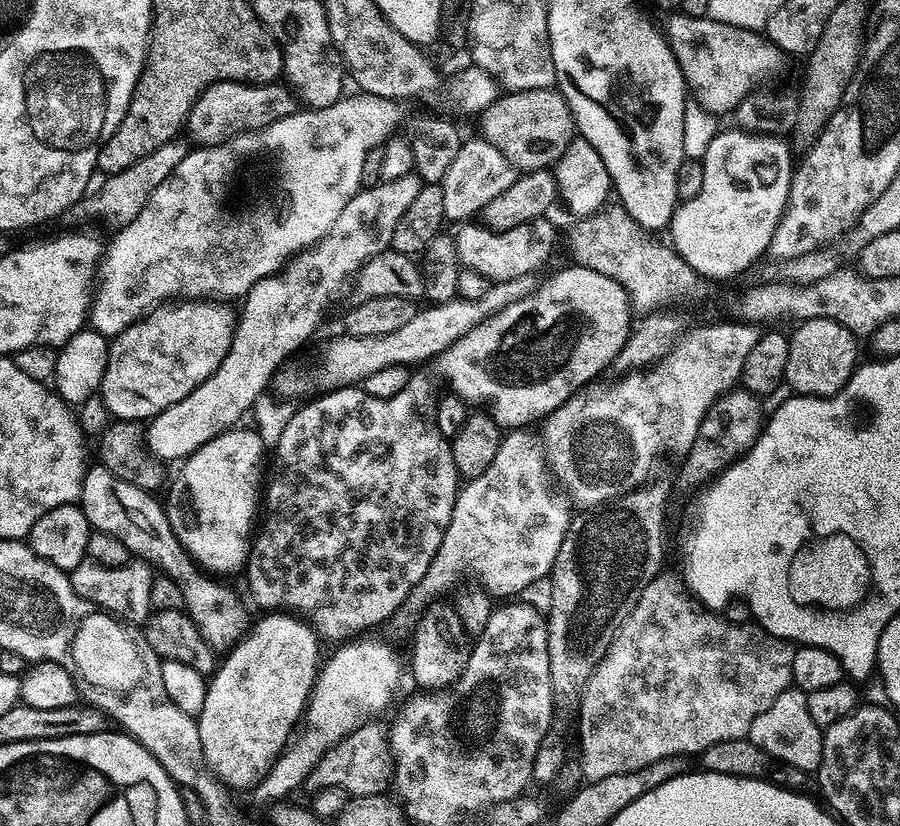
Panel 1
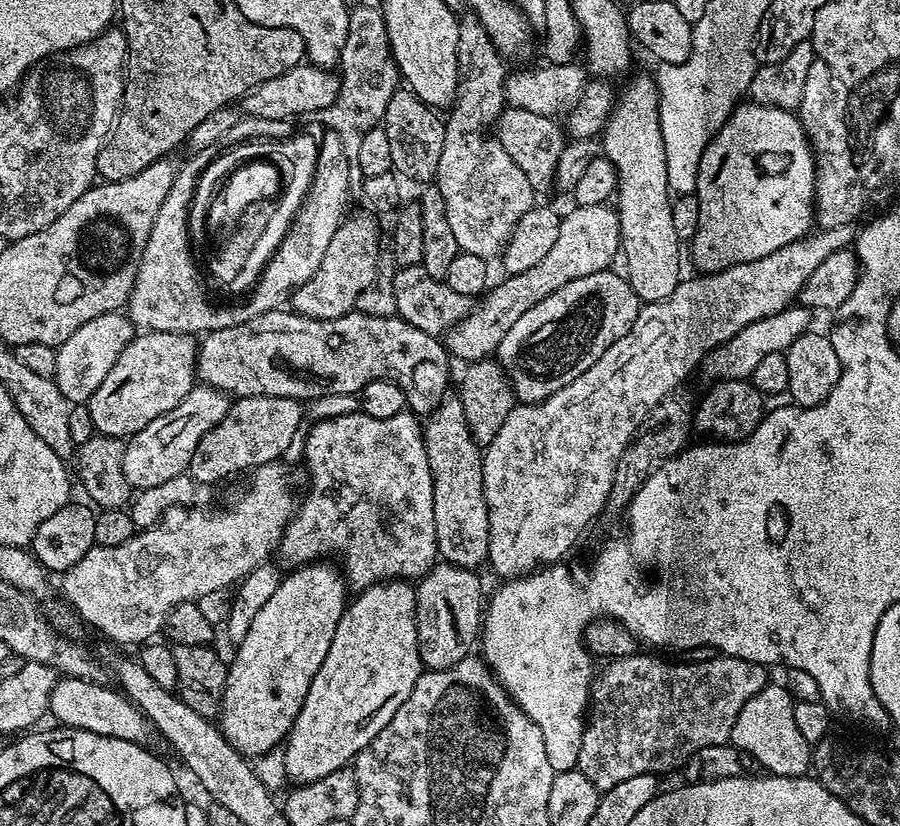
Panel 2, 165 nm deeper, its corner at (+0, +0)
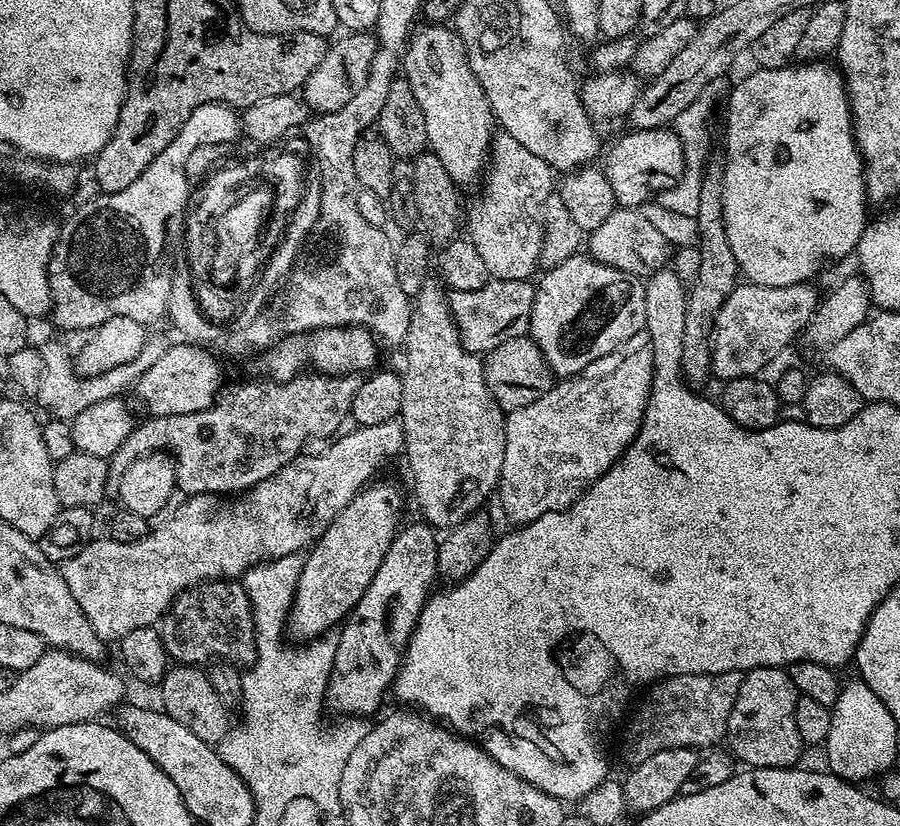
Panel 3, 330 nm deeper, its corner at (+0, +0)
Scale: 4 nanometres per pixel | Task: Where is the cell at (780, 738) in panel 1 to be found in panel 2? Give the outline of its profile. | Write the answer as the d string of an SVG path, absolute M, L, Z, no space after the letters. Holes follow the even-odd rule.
M769 682L764 685L746 706L732 727L731 743L748 753L753 761L761 764L765 773L773 776L803 776L813 767L814 748L806 742L795 722L796 700L783 683Z

